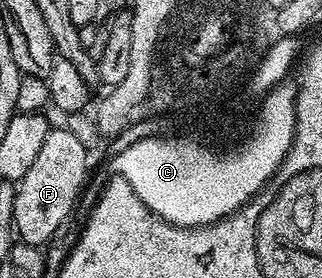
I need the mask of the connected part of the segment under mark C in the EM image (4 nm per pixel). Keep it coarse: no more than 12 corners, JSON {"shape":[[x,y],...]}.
{"shape":[[274,86],[232,156],[144,137],[112,173],[174,225],[241,209],[282,163],[296,90]]}

